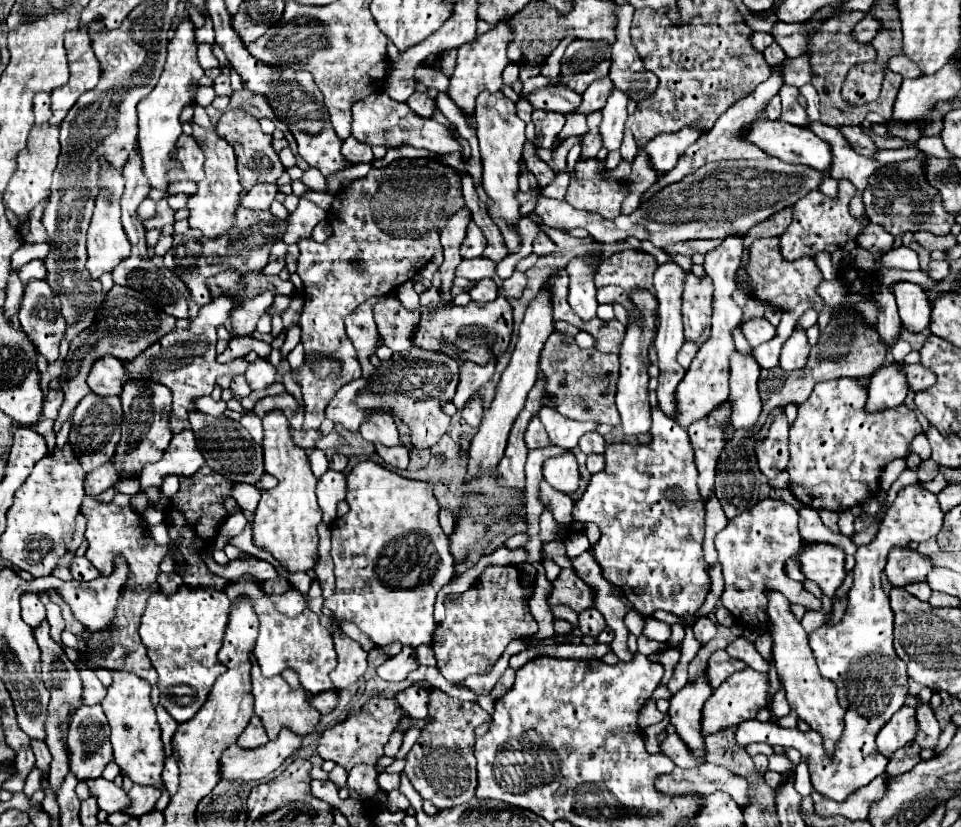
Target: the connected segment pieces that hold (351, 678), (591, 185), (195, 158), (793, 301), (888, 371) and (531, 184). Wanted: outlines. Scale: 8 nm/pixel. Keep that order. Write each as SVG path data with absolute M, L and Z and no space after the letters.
M342 630L334 632L334 646L338 652L338 666L332 672L332 684L342 688L352 686L366 672L368 654L360 648L358 642L348 638Z
M580 156L574 164L566 202L574 208L596 212L602 218L616 218L626 194L628 186L624 182L616 182L614 178L606 178L606 168L600 166L598 158Z
M182 134L182 138L178 140L178 148L172 152L172 158L180 162L180 168L168 172L168 182L180 182L180 180L198 182L204 178L204 174L202 174L204 154L192 136Z
M760 238L750 246L750 262L746 268L738 270L738 282L748 280L752 296L778 308L790 312L798 302L810 300L820 312L824 300L816 294L818 284L822 282L822 272L818 270L814 258L800 258L798 262L786 262L778 250L778 238Z
M892 362L890 366L882 366L882 370L876 370L870 376L866 410L868 412L880 412L880 410L888 410L888 408L900 406L904 402L906 394L908 394L908 380L906 380L906 374L904 374L904 362Z
M526 170L520 175L518 184L520 191L528 192L537 186L537 180L533 173Z

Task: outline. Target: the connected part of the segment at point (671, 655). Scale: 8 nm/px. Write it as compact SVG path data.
M668 648L662 656L656 656L656 660L662 663L665 669L659 686L665 686L673 676L674 666L676 666L678 660L680 660L680 648Z

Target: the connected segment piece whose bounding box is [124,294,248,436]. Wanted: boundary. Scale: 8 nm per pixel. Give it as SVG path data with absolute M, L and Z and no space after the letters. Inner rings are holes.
M214 298L210 304L200 308L200 314L196 320L178 320L176 330L154 342L150 348L146 348L142 354L136 358L124 362L126 368L126 378L128 380L140 380L140 382L154 382L168 386L172 390L172 412L168 416L168 424L172 434L180 434L182 430L190 428L188 414L196 410L194 400L200 396L210 396L218 378L232 374L244 374L248 368L248 362L242 358L230 362L230 364L218 364L216 362L216 328L224 324L230 318L230 310L234 306L232 298Z

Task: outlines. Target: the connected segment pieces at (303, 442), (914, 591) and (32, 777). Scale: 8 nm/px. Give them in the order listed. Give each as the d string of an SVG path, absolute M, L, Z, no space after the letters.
M292 430L292 434L298 438L298 444L300 444L300 446L304 446L304 448L312 446L312 444L314 444L314 440L322 436L322 434L320 434L320 430L318 430L318 432L316 432L316 430L310 430L310 432L304 432L304 434L300 434L300 432Z
M914 582L914 584L908 584L908 586L904 586L904 590L908 590L910 594L924 602L928 602L932 595L932 590L926 582Z
M34 768L34 770L28 774L26 786L24 786L24 794L31 800L32 794L34 794L36 790L40 790L40 770L38 770L38 768Z

